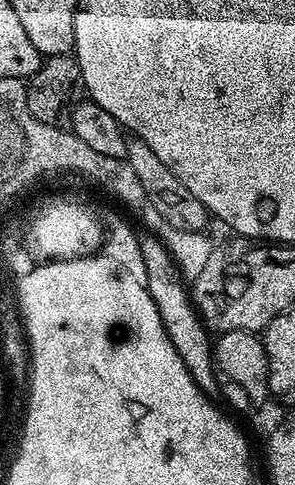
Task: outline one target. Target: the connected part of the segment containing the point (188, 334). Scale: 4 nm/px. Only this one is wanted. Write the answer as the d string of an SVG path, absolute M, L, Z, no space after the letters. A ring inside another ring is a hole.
M144 229L139 232L138 238L148 292L158 309L158 317L166 329L170 345L174 345L178 357L182 357L182 365L186 365L194 385L198 385L198 389L202 389L204 395L216 397L220 387L216 384L218 368L214 362L214 343L211 338L208 340L209 328L205 327L203 319L200 318L190 298L186 280L177 269L174 257L157 235Z

